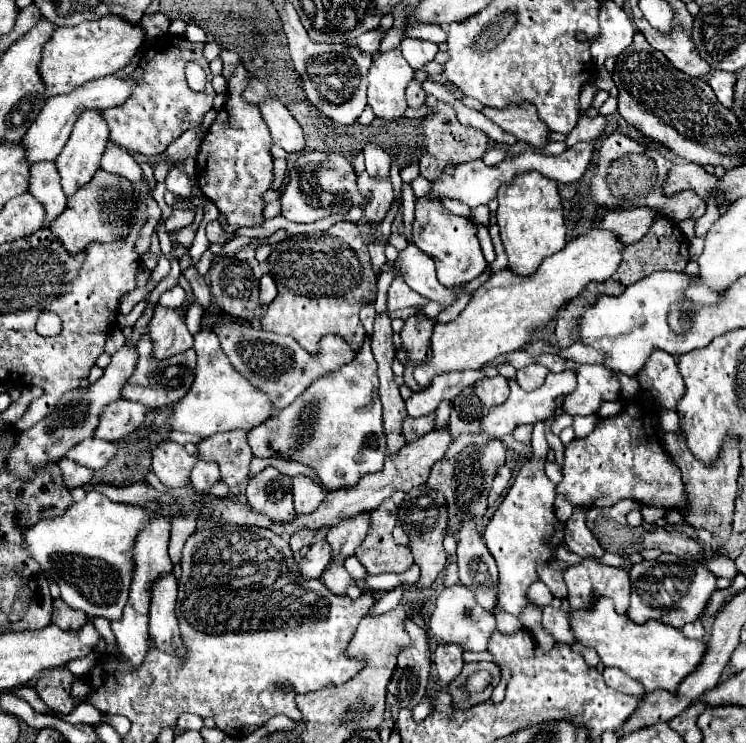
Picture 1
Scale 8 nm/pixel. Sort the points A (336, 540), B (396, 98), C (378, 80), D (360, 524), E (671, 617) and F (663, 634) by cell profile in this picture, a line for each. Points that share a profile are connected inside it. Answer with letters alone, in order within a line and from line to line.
A D
B C
E
F

